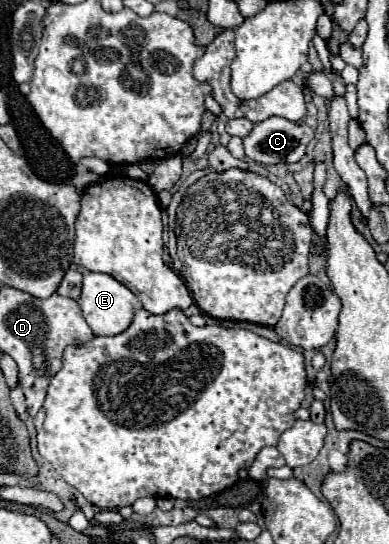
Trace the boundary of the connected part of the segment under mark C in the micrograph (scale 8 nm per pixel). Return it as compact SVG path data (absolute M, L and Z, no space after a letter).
M273 116L257 122L249 136L243 138L245 154L261 164L299 162L307 144L313 140L313 130L307 124L295 124Z

